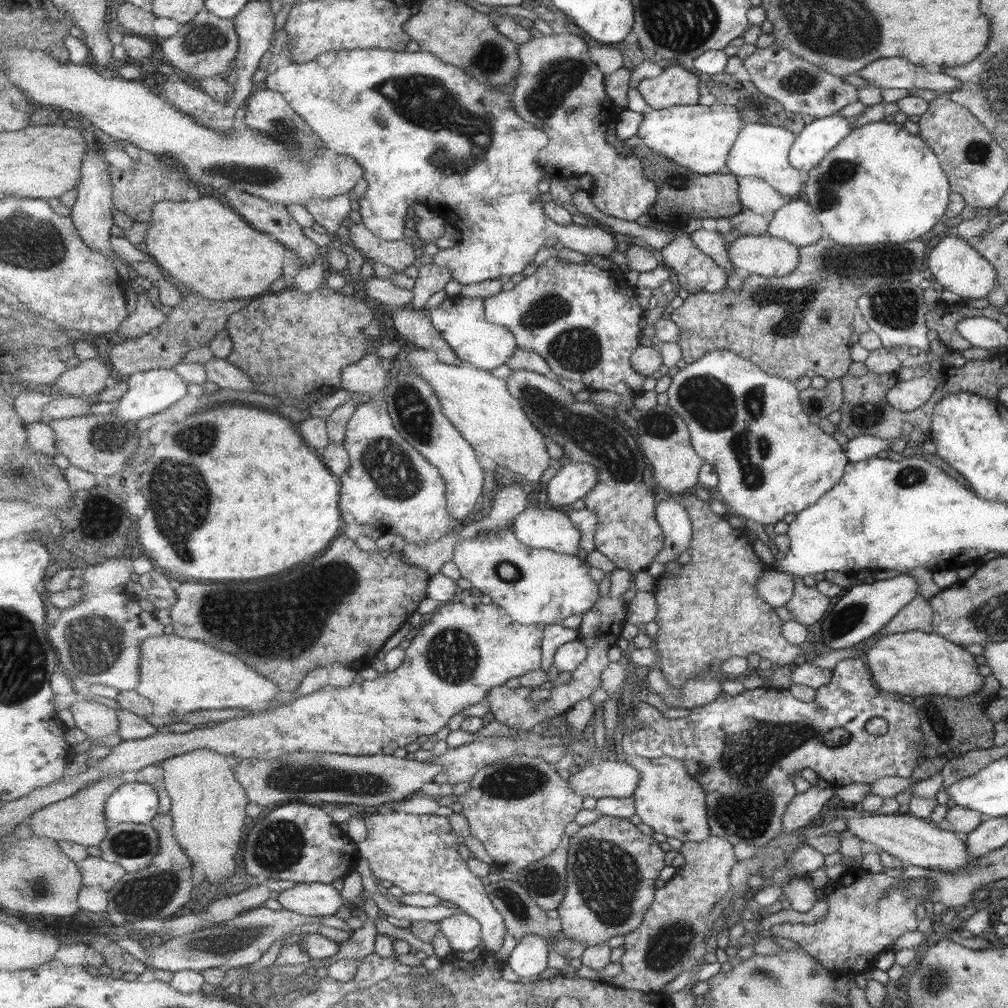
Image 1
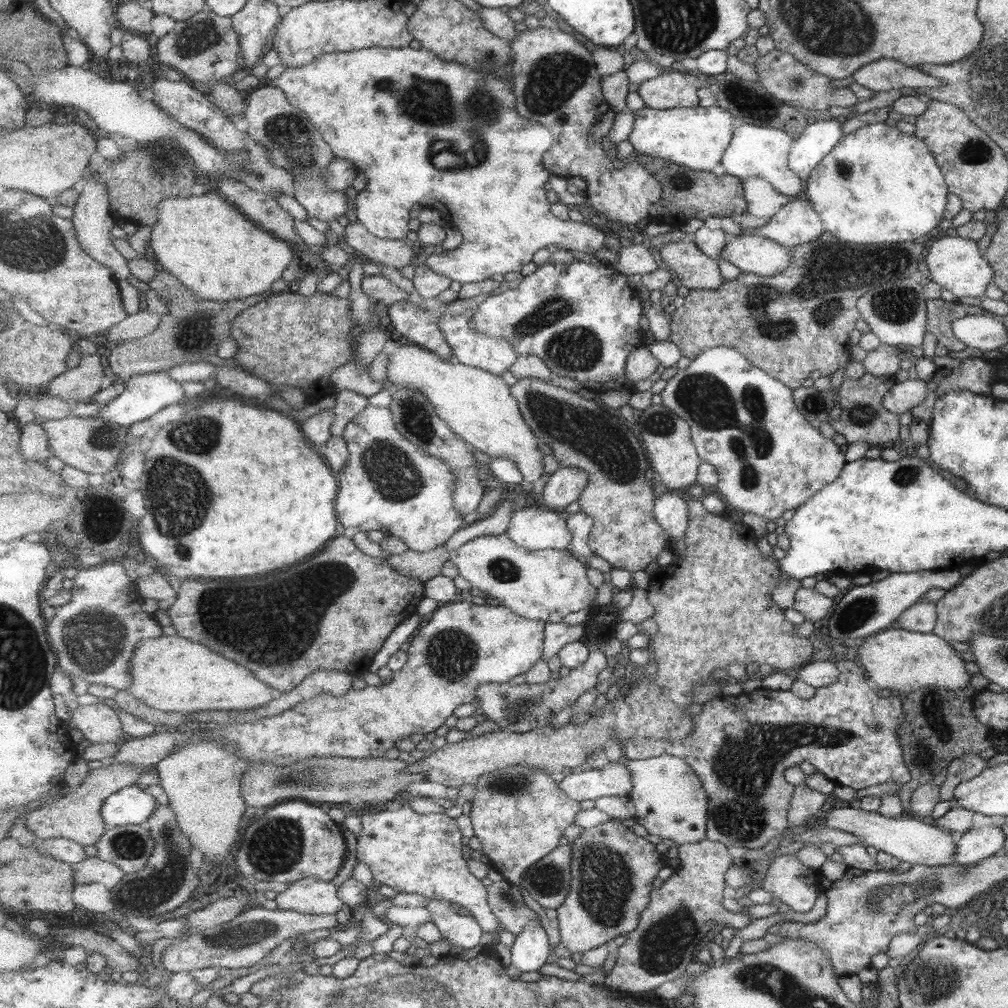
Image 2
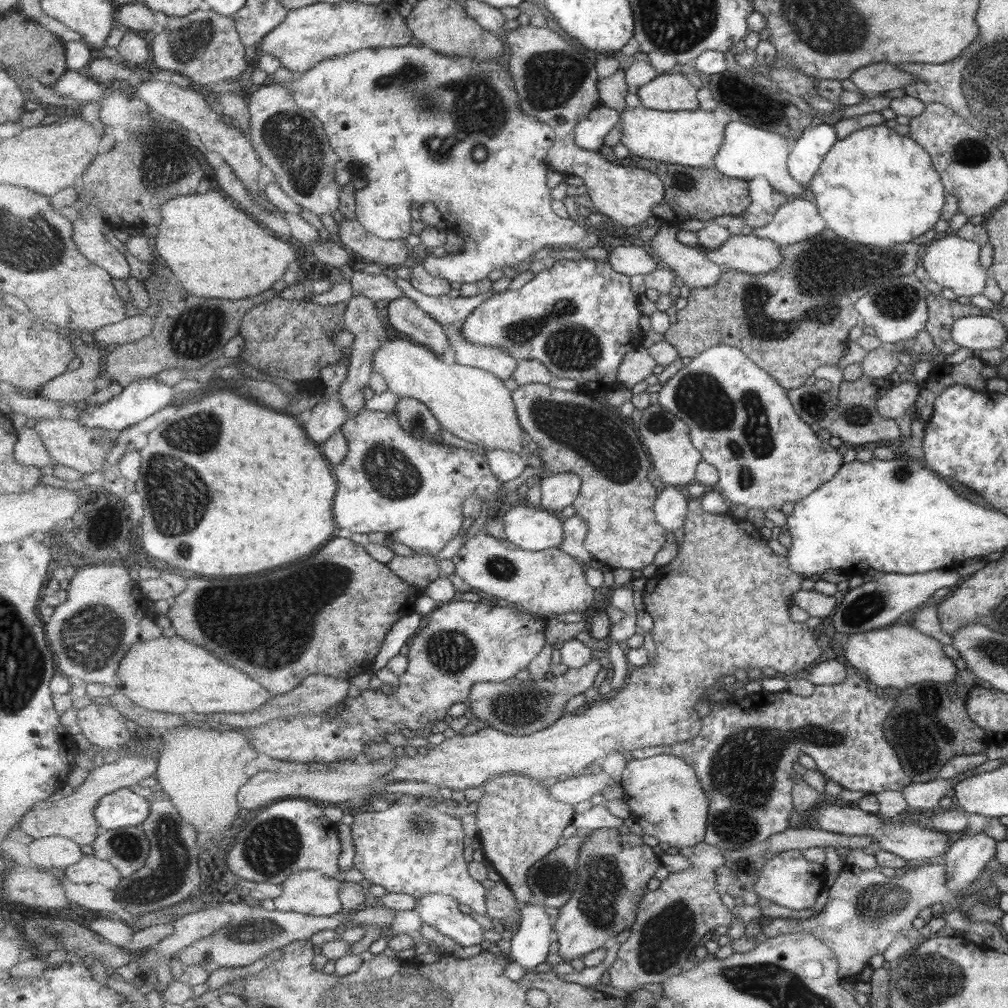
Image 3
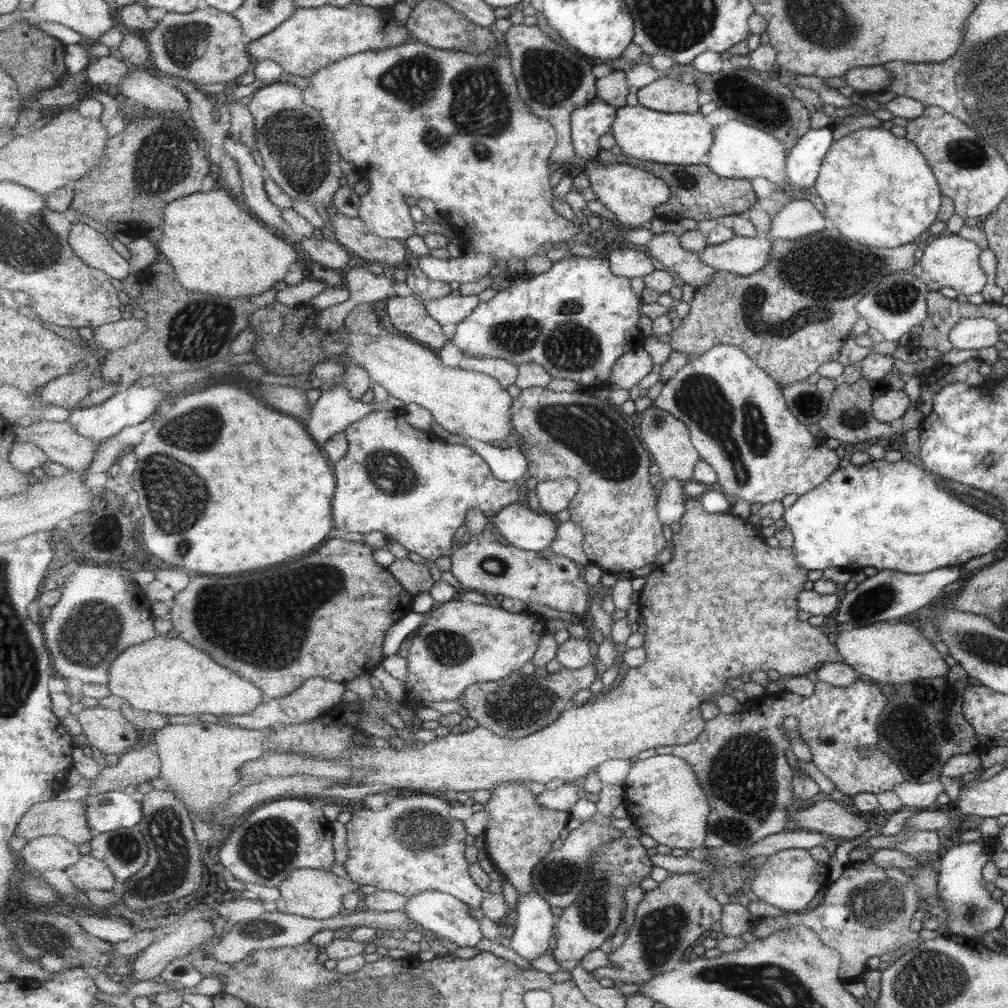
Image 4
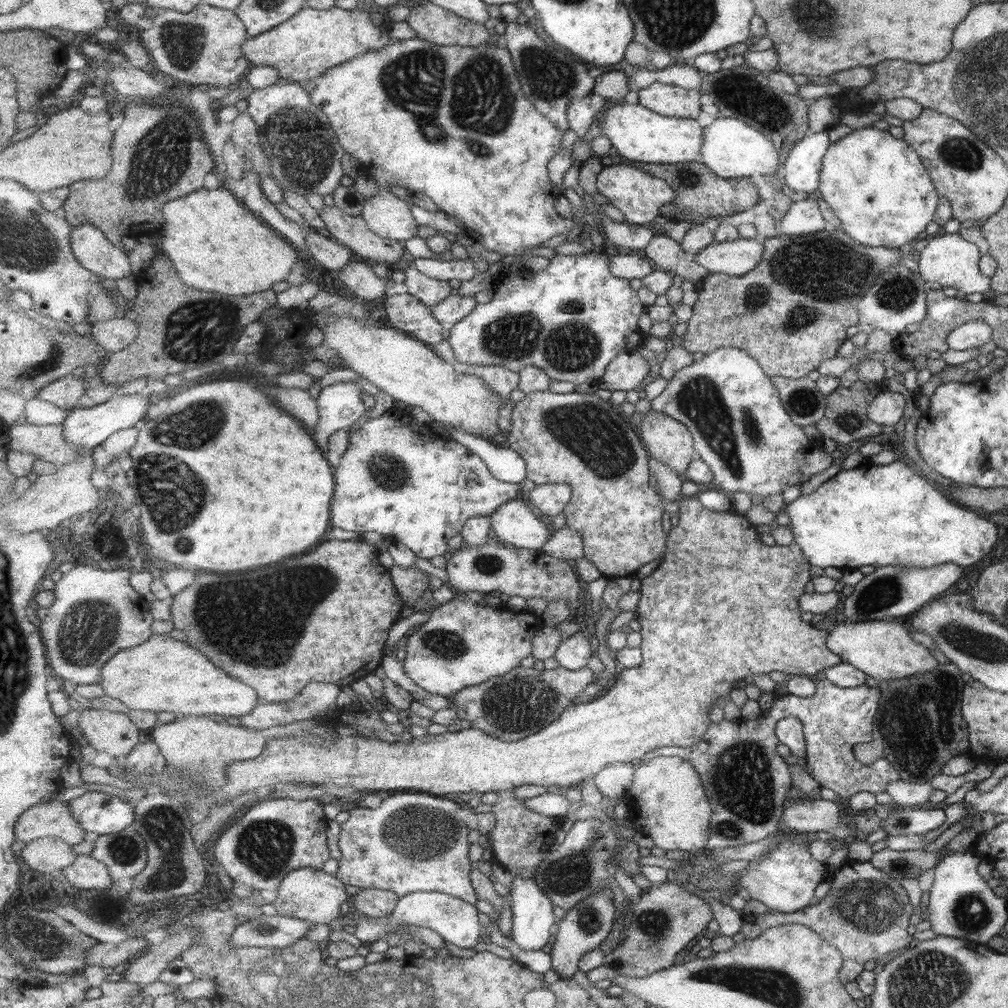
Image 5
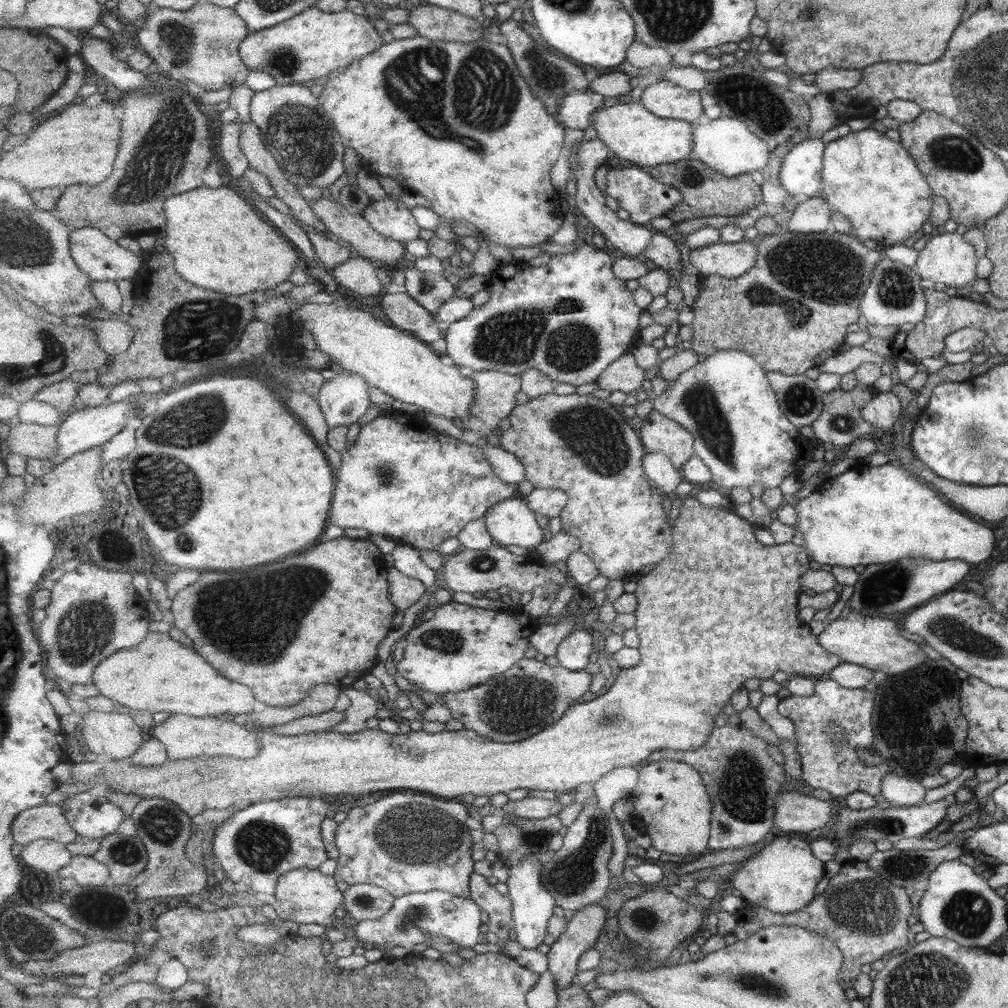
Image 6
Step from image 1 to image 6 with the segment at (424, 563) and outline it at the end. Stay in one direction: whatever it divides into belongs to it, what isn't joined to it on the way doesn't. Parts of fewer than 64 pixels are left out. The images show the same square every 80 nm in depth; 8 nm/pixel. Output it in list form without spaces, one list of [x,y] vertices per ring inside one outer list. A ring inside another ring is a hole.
[[[398,568],[390,569],[390,596],[393,601],[396,612],[404,612],[407,608],[411,608],[413,604],[417,604],[425,592],[431,589],[421,580],[411,578],[403,574]]]

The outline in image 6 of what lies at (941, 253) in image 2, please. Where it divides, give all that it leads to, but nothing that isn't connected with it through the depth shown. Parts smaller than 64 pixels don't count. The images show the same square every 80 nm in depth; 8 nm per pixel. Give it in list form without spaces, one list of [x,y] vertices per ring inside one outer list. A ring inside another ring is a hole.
[[[957,233],[938,234],[929,238],[923,249],[919,251],[914,269],[921,279],[931,280],[934,283],[941,282],[946,287],[952,286],[953,288],[973,284],[973,291],[985,294],[989,290],[989,283],[985,278],[977,279],[975,275],[976,260],[977,254],[974,245],[964,241],[961,235]]]

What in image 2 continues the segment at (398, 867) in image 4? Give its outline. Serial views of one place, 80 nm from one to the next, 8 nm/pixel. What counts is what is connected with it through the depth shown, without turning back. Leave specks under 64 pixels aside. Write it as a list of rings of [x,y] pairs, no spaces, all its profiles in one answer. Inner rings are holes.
[[[405,804],[403,807],[389,806],[385,811],[376,814],[365,814],[361,817],[363,832],[357,838],[357,862],[366,864],[372,873],[372,878],[382,884],[390,886],[399,893],[422,894],[431,899],[445,899],[457,903],[468,913],[473,915],[479,924],[482,924],[484,932],[496,932],[495,942],[490,943],[489,948],[495,949],[502,932],[501,922],[490,907],[488,900],[488,886],[481,882],[471,871],[468,859],[463,858],[463,834],[457,826],[455,815],[444,813],[419,814]]]

